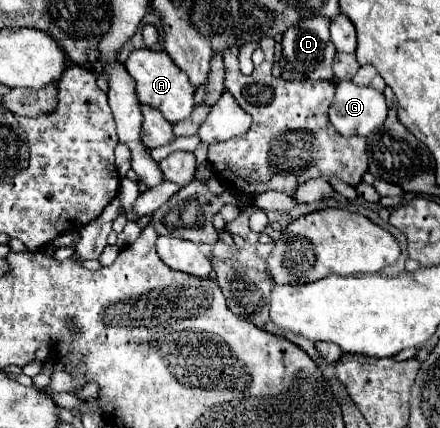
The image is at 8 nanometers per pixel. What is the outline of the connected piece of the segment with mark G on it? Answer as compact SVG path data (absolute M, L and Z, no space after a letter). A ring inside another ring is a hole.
M348 79L336 83L336 95L330 105L330 123L344 135L366 137L386 119L384 95L376 89L356 85Z

